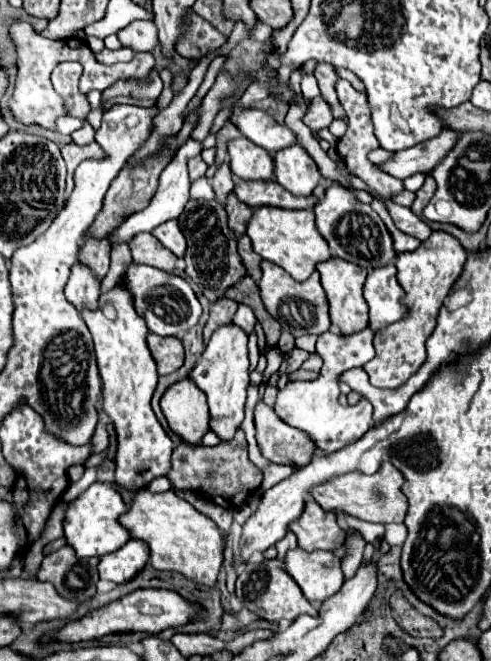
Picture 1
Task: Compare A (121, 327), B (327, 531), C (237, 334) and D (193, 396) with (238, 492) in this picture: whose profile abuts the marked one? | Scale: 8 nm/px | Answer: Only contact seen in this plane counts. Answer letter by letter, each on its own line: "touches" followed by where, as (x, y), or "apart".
A: touches (170, 461)
B: apart
C: touches (233, 436)
D: touches (190, 443)

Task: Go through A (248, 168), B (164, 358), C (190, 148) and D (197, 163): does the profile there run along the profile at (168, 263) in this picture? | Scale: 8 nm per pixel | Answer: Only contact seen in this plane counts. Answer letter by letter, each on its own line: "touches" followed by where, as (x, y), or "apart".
A: apart
B: apart
C: touches (138, 233)
D: apart

